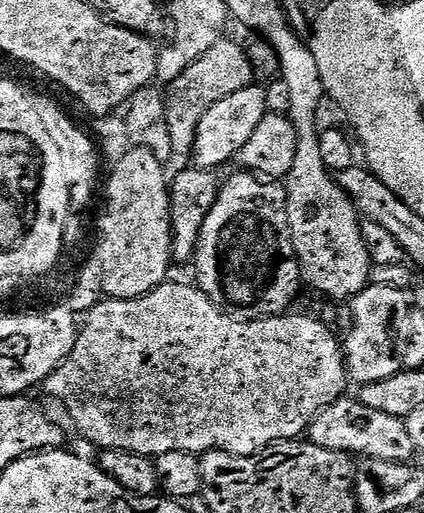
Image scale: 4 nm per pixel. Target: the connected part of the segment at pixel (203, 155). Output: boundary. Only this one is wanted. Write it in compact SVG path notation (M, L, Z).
M253 83L242 87L242 91L234 91L234 95L226 95L226 99L218 99L206 115L202 115L202 123L198 123L198 135L194 137L194 147L190 157L195 168L220 171L227 161L235 162L240 156L242 147L250 143L254 131L258 131L258 123L262 123L268 114L266 88L263 84Z

